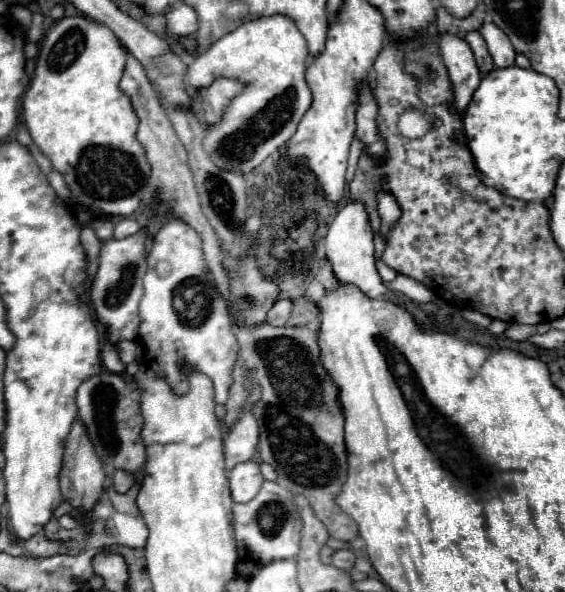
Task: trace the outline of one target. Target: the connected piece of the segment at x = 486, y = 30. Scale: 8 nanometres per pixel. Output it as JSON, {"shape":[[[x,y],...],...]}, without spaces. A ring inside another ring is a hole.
{"shape":[[[485,22],[481,26],[481,36],[485,38],[489,46],[489,54],[493,56],[497,68],[507,68],[515,64],[515,48],[507,40],[507,36],[503,36],[503,30],[499,30],[493,22]]]}

